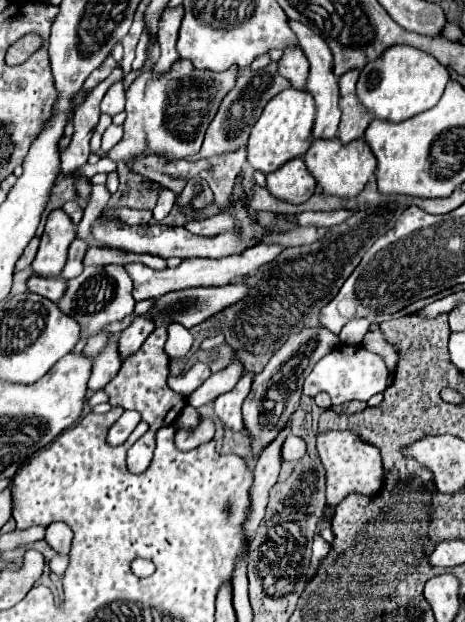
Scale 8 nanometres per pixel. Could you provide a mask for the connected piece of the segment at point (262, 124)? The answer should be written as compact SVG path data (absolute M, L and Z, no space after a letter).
M293 87L275 95L263 109L261 117L251 129L247 143L247 163L251 169L261 171L265 175L277 171L287 161L301 157L311 147L311 131L315 121L315 101L309 93L301 93Z

